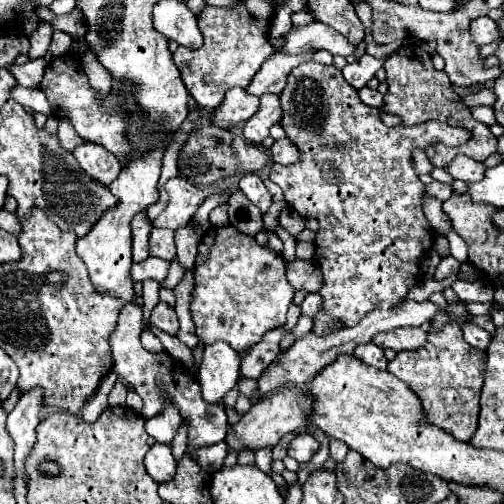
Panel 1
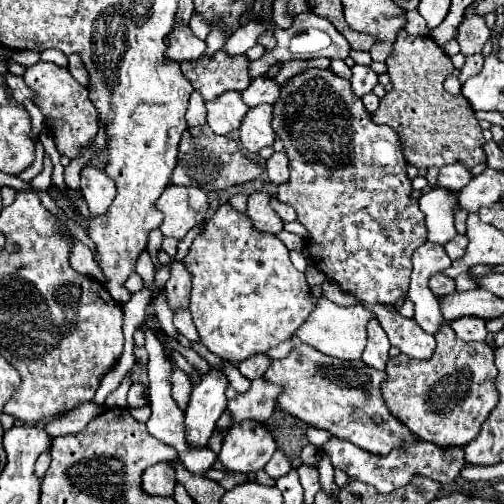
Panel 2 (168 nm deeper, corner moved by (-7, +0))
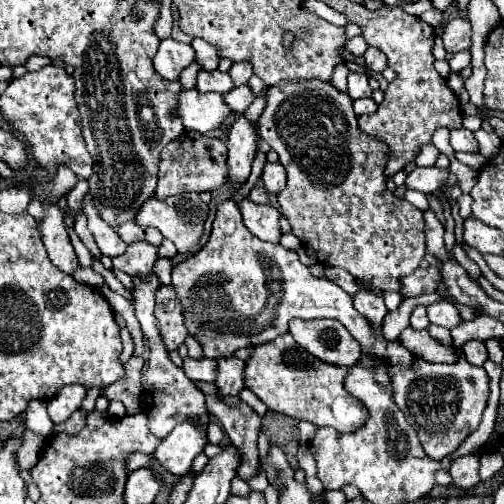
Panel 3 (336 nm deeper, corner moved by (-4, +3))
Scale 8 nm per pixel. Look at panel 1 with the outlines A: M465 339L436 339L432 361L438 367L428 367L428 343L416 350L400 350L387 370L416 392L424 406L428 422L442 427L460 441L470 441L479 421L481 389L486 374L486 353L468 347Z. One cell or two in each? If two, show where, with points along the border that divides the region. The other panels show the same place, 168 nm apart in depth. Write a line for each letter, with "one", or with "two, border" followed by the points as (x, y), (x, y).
A: one

